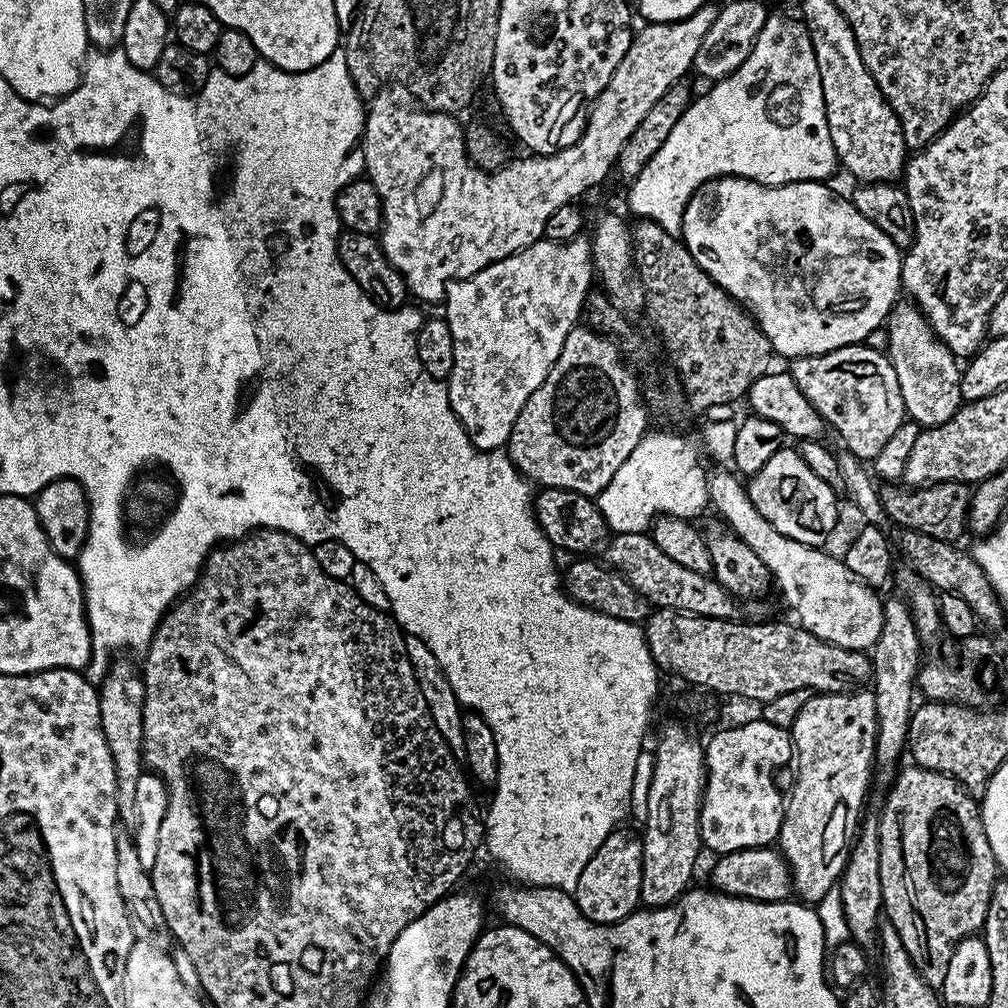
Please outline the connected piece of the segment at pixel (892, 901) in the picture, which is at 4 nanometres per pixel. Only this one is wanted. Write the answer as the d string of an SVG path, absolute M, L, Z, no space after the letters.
M915 766L897 771L884 800L880 817L880 877L883 911L887 923L898 930L906 954L914 962L920 977L939 990L946 982L950 954L962 938L979 933L990 906L992 888L998 879L998 865L986 838L977 797L967 792L952 776Z

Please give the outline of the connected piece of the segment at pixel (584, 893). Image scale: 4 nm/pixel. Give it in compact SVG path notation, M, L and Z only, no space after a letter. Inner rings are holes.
M625 830L611 832L598 846L594 858L586 862L586 870L578 878L574 889L578 910L595 924L616 924L641 907L643 839Z

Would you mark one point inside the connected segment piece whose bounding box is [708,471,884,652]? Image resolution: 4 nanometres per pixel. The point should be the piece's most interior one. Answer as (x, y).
(831, 602)

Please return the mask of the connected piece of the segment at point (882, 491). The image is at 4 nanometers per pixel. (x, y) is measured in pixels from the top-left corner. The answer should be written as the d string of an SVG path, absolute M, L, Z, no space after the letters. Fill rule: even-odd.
M938 482L911 490L904 486L884 486L879 489L880 500L891 523L900 524L901 529L951 542L959 541L959 536L965 535L972 493L973 489L962 482Z

